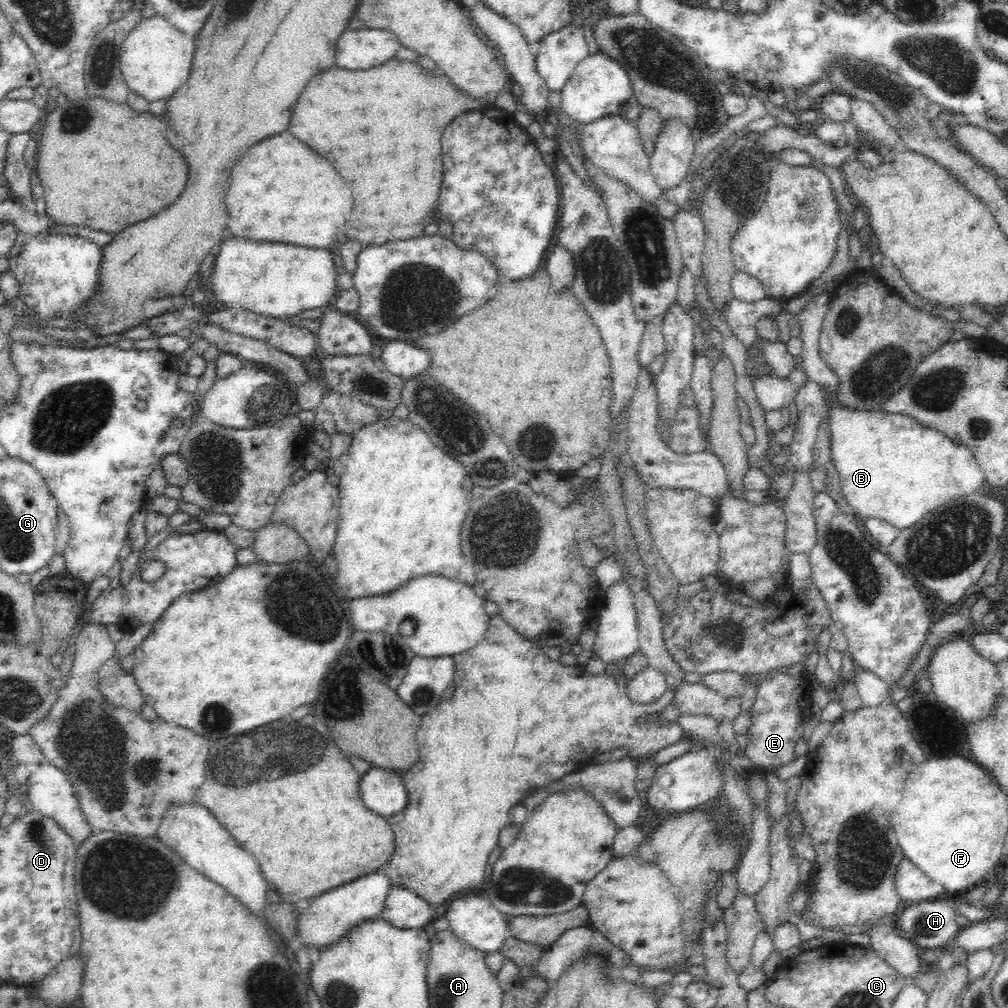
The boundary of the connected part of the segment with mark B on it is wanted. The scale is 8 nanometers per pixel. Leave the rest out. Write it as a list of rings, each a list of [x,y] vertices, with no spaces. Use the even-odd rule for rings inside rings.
[[[821,387],[821,391],[825,402],[824,416],[831,434],[831,460],[835,462],[842,494],[856,512],[855,518],[876,517],[902,531],[954,498],[983,492],[986,484],[984,473],[974,454],[964,444],[950,440],[950,437],[934,428],[924,428],[910,416],[884,411],[864,412],[837,406],[828,389]]]

